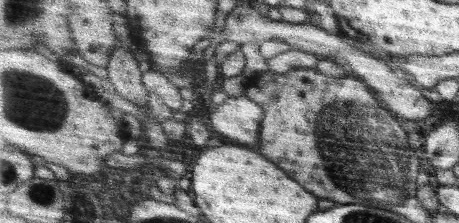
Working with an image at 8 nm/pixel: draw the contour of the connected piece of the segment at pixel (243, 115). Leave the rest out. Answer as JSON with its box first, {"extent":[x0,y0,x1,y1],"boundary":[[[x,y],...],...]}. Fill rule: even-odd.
{"extent":[211,96,266,145],"boundary":[[[234,96],[225,100],[211,115],[213,128],[238,142],[259,145],[266,108],[250,97]]]}

